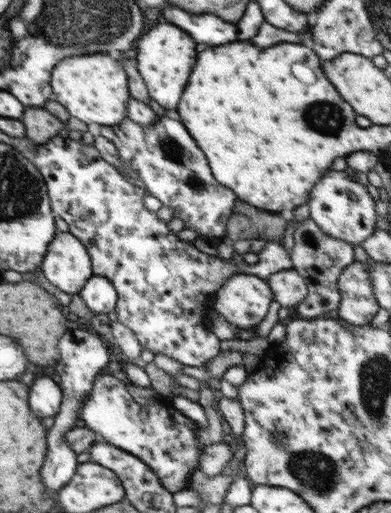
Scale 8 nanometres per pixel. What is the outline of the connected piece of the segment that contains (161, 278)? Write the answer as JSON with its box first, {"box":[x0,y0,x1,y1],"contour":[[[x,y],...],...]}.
{"box":[33,136,294,366],"contour":[[[56,136],[50,139],[48,143],[34,143],[34,147],[37,149],[37,152],[34,154],[33,162],[36,164],[36,167],[39,167],[39,170],[42,172],[47,186],[49,187],[49,196],[51,197],[54,213],[68,223],[69,232],[72,233],[76,239],[80,239],[82,243],[87,245],[88,251],[91,253],[91,258],[93,259],[95,274],[107,277],[115,285],[115,288],[119,293],[119,301],[117,302],[117,308],[115,309],[117,319],[122,323],[125,323],[132,329],[132,331],[134,331],[134,333],[136,333],[140,343],[143,345],[144,349],[147,350],[147,353],[150,351],[154,354],[165,354],[166,356],[177,360],[184,366],[204,366],[207,361],[214,359],[214,357],[222,351],[221,340],[210,330],[211,315],[209,313],[215,310],[217,293],[219,293],[220,288],[225,282],[237,273],[258,275],[262,279],[268,280],[273,273],[286,269],[293,269],[294,267],[291,253],[288,253],[288,249],[284,247],[283,242],[267,242],[266,246],[260,251],[260,260],[254,265],[250,265],[243,261],[240,265],[234,264],[234,261],[231,259],[224,261],[224,259],[219,259],[217,256],[208,255],[199,251],[192,242],[183,240],[178,233],[172,231],[172,229],[168,227],[168,222],[158,219],[158,215],[156,215],[155,211],[150,211],[150,209],[144,205],[144,199],[149,198],[149,194],[148,191],[144,189],[143,185],[138,181],[129,179],[125,174],[121,173],[118,167],[116,168],[114,165],[110,165],[108,161],[104,161],[104,159],[100,157],[100,153],[98,153],[96,147],[92,146],[92,144],[86,144],[81,139],[70,139],[69,136],[68,138]]]}

